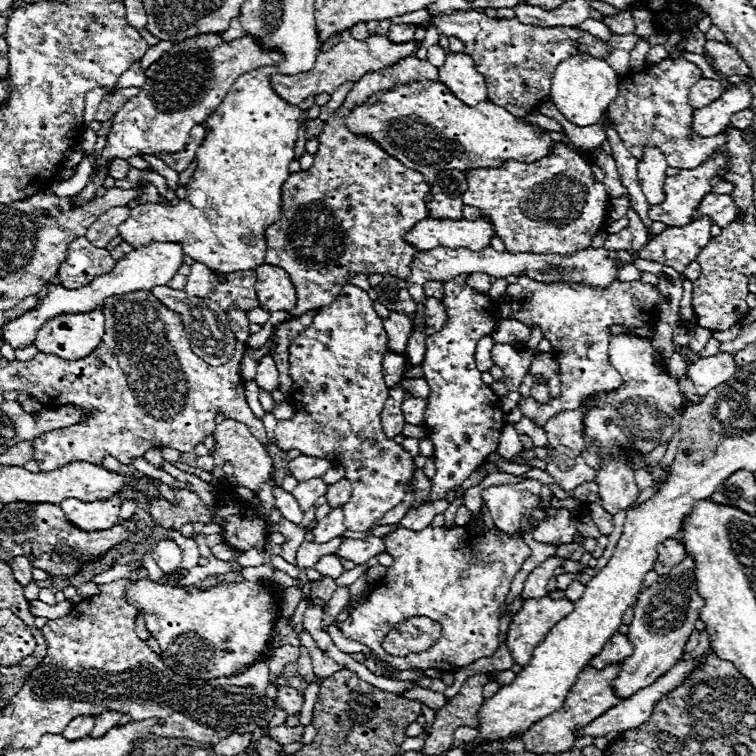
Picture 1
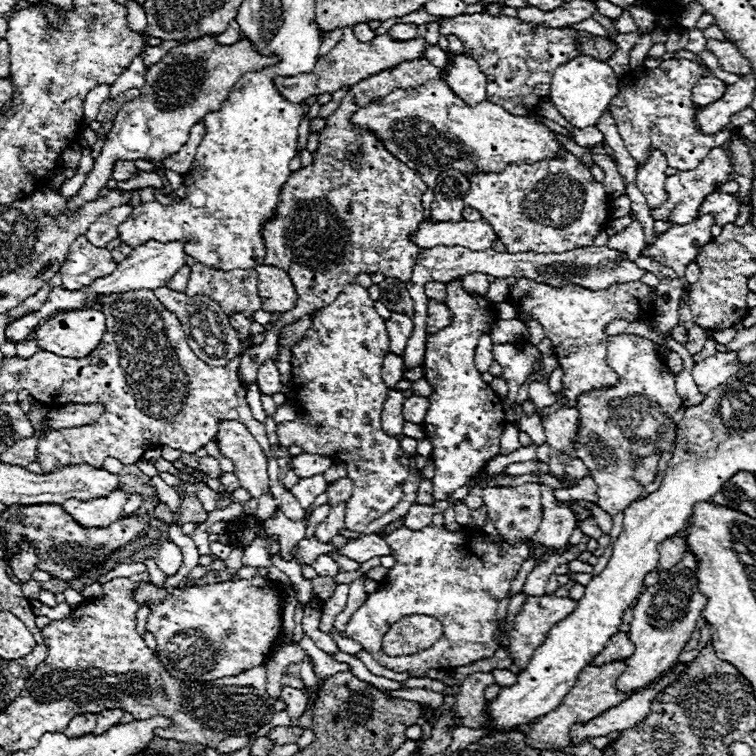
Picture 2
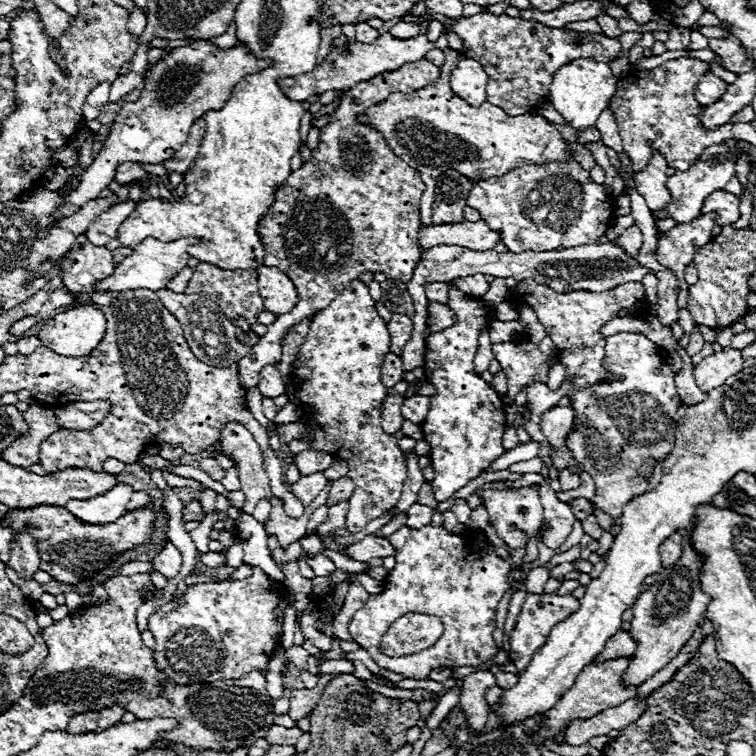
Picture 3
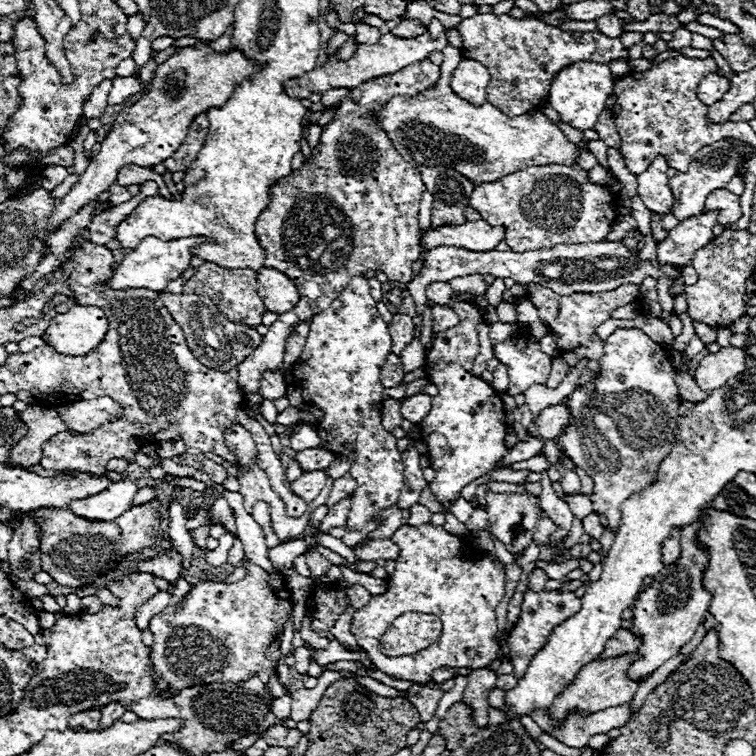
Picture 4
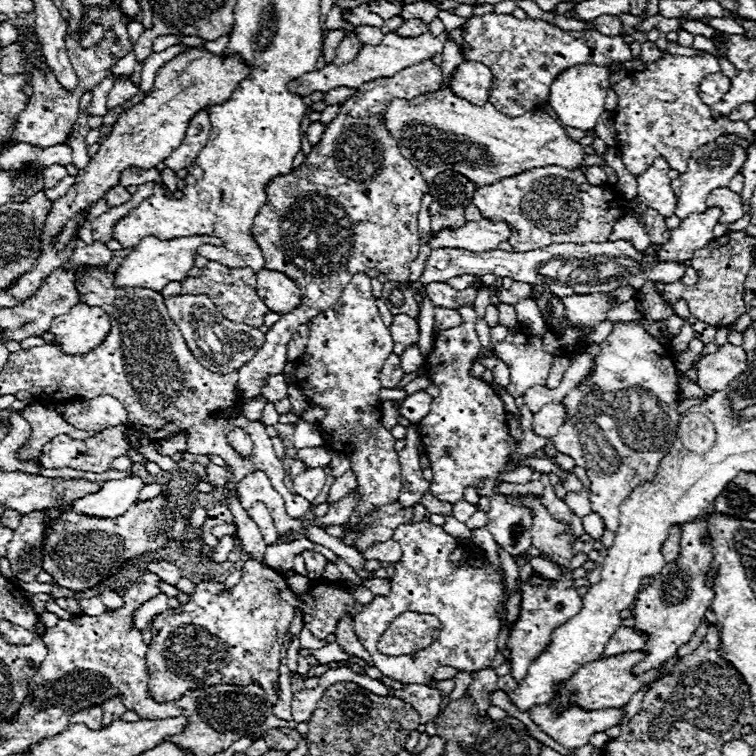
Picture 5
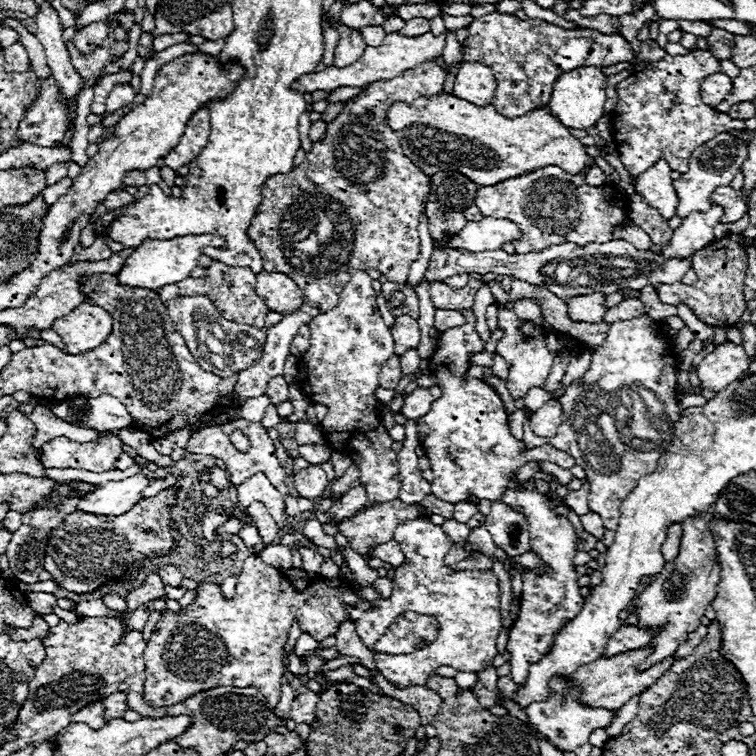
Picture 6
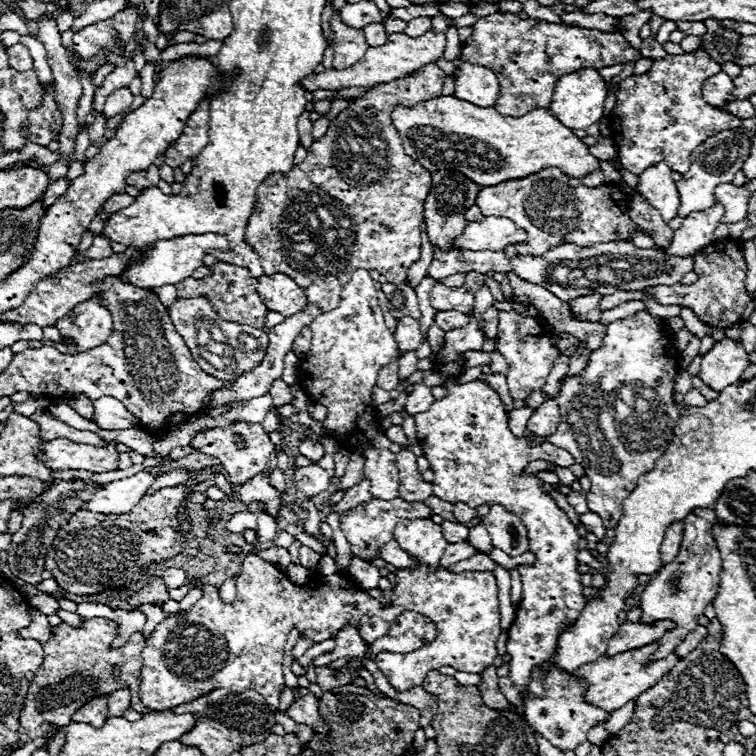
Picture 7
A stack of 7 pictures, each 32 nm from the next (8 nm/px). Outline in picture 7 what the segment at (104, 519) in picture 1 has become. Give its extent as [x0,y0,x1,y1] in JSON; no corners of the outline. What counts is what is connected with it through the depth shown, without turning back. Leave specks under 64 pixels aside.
[80,472,158,514]

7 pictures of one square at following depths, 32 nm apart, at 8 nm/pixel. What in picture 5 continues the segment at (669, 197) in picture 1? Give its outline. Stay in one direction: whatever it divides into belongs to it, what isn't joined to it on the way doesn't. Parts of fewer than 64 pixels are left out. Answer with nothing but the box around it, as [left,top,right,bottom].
[672,136,746,220]

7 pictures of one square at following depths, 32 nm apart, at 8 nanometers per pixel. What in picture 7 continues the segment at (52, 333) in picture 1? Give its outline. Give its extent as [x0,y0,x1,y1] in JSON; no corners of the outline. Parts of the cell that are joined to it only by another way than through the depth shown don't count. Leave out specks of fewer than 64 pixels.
[54,298,112,354]

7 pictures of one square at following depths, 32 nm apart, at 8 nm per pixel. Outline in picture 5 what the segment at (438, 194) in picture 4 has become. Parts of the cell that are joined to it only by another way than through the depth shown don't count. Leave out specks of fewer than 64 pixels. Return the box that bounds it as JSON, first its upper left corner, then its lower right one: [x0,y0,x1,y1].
[430,170,476,232]

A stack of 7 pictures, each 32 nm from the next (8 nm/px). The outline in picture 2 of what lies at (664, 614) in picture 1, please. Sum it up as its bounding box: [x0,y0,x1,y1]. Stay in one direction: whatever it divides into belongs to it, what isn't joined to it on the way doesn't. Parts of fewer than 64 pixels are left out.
[616,550,706,694]

